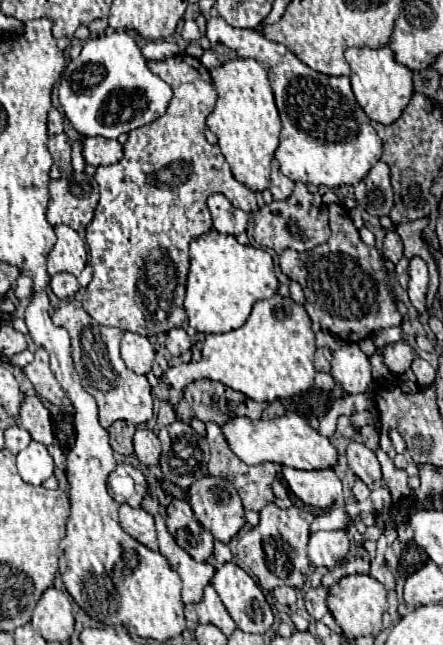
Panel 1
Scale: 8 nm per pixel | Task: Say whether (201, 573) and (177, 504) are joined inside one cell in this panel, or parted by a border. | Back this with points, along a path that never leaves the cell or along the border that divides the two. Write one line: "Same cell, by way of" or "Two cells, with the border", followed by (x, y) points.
Two cells, with the border (164, 509), (166, 527), (176, 540), (176, 543), (194, 561), (206, 562)

